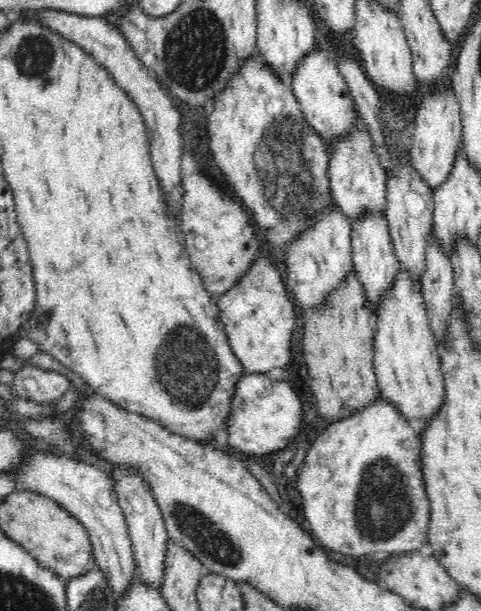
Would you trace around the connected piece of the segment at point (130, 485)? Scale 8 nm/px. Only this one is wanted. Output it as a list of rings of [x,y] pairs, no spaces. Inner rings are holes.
[[[118,469],[114,472],[114,490],[118,498],[120,507],[128,524],[129,536],[133,545],[136,569],[140,572],[140,578],[145,585],[155,591],[160,591],[162,580],[164,579],[164,560],[167,541],[169,540],[168,530],[166,530],[160,506],[154,499],[152,491],[145,483],[145,480],[136,473],[135,469]]]

